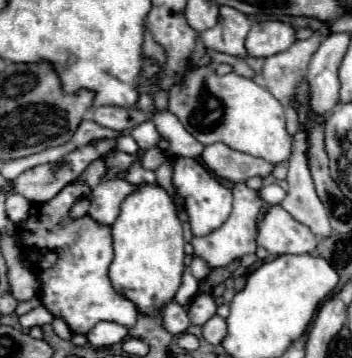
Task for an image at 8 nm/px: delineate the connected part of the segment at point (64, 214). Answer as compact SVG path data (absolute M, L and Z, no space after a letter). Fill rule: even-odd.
M99 157L87 165L87 169L69 185L65 185L51 201L31 203L27 219L17 225L17 233L27 251L39 255L33 263L33 273L39 285L41 305L57 319L63 319L73 333L89 333L99 321L115 321L125 327L133 327L137 321L135 305L121 297L107 277L109 263L113 259L113 235L111 227L97 223L93 217L71 217L75 201L83 199L93 187L99 185L107 173L105 157Z

